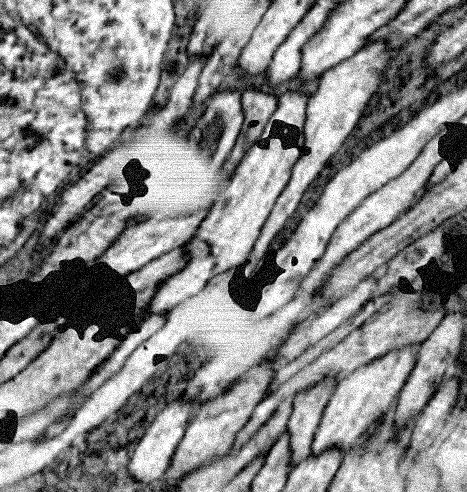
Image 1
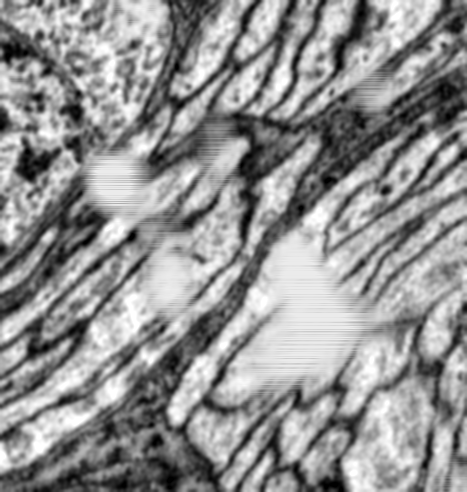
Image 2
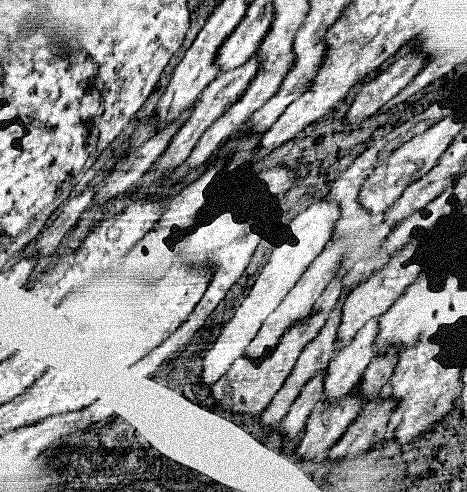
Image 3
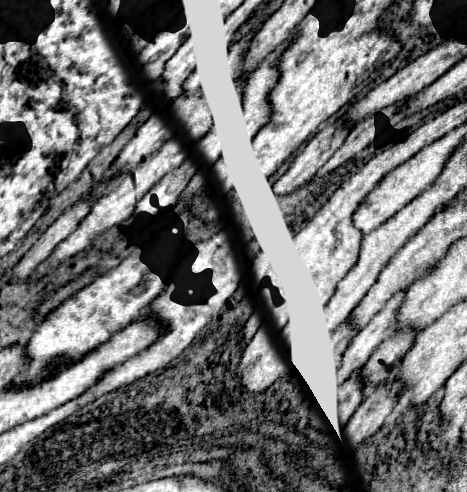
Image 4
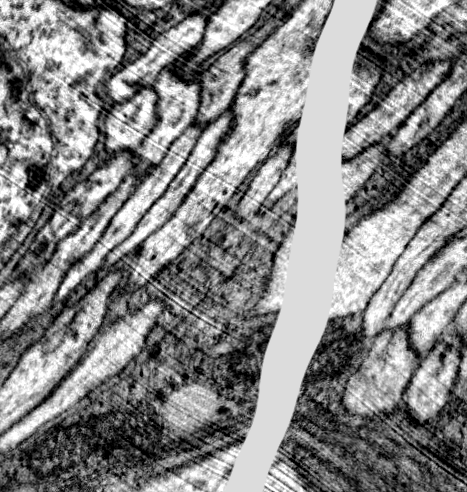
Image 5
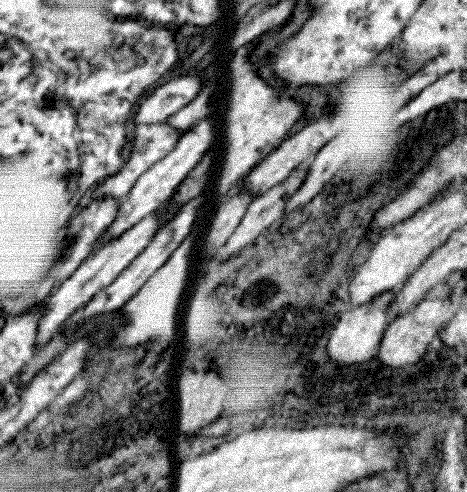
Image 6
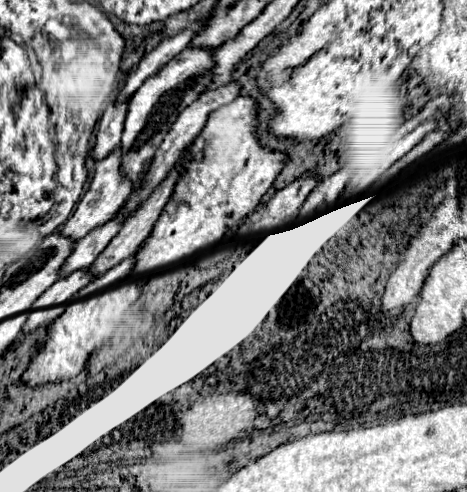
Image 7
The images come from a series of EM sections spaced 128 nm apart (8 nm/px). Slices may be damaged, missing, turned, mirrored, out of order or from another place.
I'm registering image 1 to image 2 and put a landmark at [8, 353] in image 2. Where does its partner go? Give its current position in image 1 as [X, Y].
[15, 357]

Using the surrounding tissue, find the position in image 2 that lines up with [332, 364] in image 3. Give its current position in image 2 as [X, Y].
[316, 384]

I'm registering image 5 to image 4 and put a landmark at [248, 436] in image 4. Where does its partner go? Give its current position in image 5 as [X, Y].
[226, 441]

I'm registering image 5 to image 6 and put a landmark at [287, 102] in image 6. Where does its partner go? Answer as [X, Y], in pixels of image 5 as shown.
[294, 98]

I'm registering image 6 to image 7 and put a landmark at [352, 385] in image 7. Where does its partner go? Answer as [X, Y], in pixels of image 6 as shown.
[321, 379]

